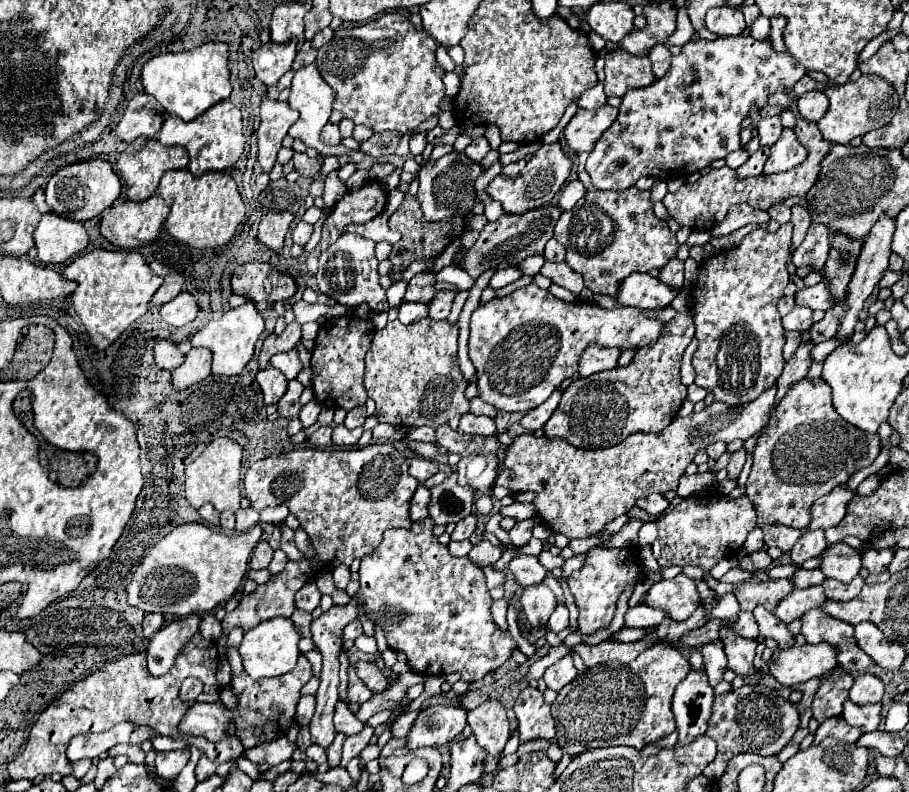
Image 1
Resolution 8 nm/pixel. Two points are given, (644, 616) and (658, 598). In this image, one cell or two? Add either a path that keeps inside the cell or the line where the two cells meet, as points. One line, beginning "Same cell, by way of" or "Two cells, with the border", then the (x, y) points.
Two cells, with the border (645, 602), (647, 606), (654, 607), (655, 610), (666, 611), (667, 614), (670, 614), (671, 620)

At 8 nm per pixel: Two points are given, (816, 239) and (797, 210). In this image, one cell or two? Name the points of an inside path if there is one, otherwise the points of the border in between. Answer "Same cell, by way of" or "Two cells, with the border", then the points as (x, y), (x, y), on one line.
Two cells, with the border (790, 259), (794, 256), (796, 249), (800, 247), (802, 241), (806, 238), (811, 222)

